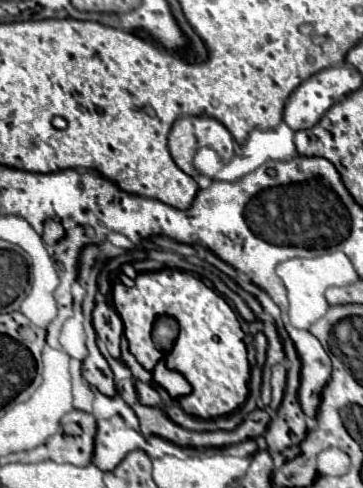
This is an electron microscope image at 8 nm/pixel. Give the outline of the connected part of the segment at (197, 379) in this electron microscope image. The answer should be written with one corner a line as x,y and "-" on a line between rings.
170,268
138,272
136,286
128,288
124,284
116,284
112,288
112,296
114,306
124,322
124,336
128,338
130,352
148,372
152,372
154,364
164,358
164,354
156,350
150,340
154,318
168,314
178,320
180,334
174,348
166,354
166,366
180,372
192,386
186,402
180,402
180,406
188,414
210,420
230,414
244,404
250,378
246,344
242,340
244,332
226,300
210,290
202,280
198,280
190,272

